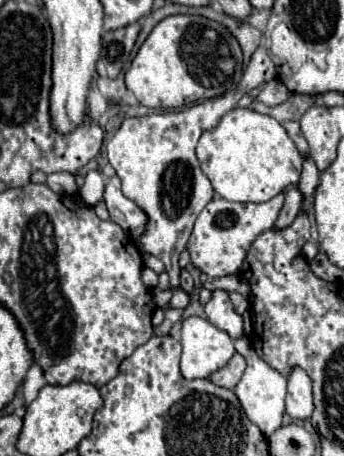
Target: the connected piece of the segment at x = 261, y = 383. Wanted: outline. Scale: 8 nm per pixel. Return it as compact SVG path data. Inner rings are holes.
M235 339L235 349L239 355L245 357L247 367L245 373L241 377L241 381L237 383L237 387L233 389L237 399L241 401L241 407L245 411L245 415L263 431L263 435L271 435L275 429L279 429L281 419L283 419L283 411L285 411L285 395L287 395L287 379L277 373L275 369L271 369L251 347L251 343L247 339Z

